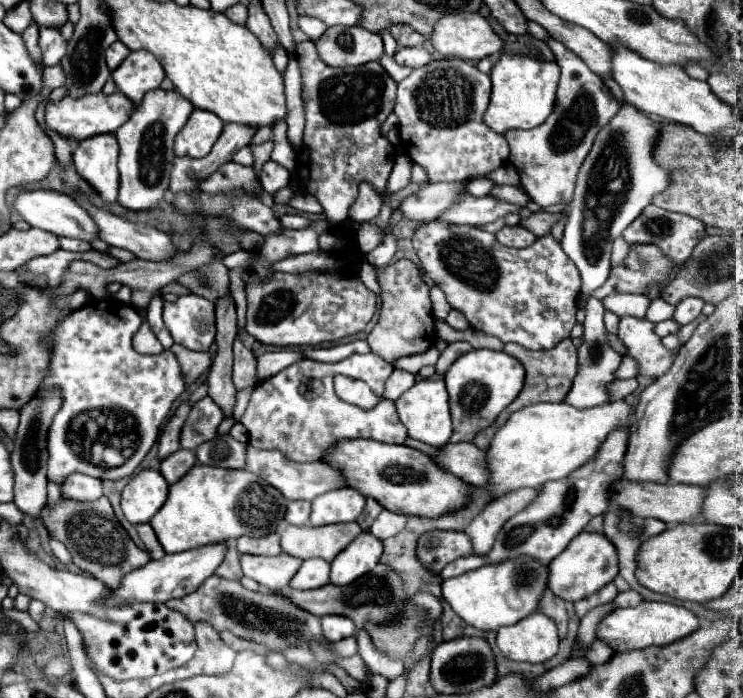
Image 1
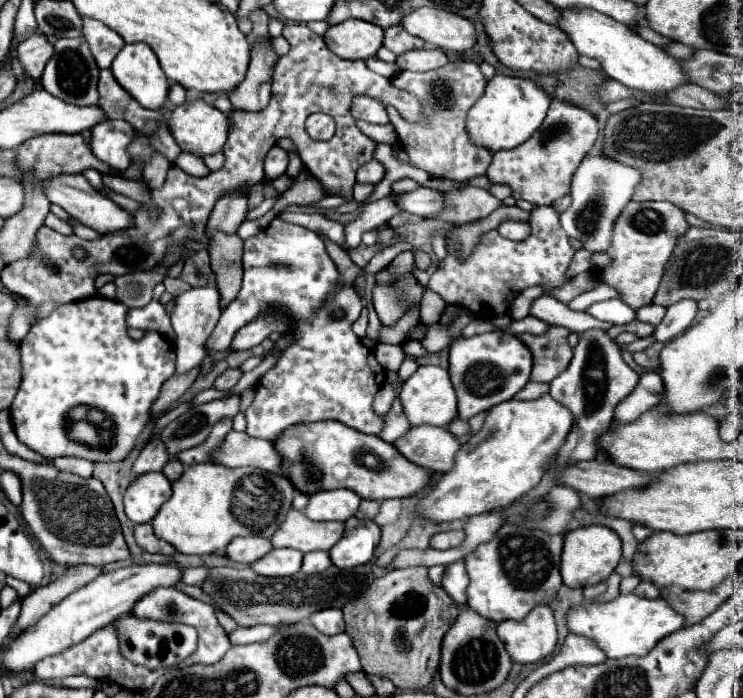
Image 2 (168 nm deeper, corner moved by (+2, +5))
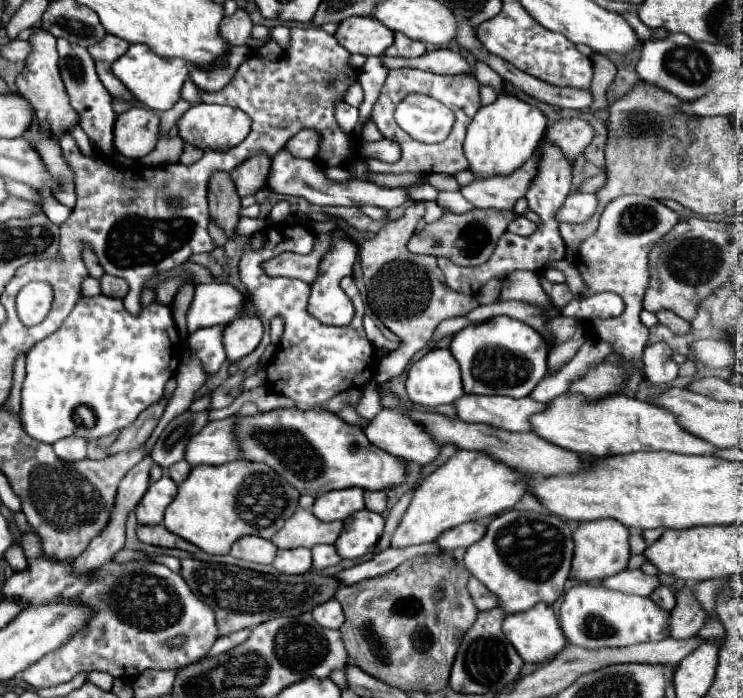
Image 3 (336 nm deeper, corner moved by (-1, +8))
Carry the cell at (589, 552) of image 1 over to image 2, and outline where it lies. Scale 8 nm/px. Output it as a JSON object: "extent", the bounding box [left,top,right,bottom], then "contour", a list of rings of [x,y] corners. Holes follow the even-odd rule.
{"extent":[560,524,622,588],"contour":[[[592,524],[584,528],[576,528],[566,532],[564,536],[564,550],[560,556],[560,574],[562,582],[570,588],[586,588],[606,580],[622,556],[622,542],[618,534],[606,526]]]}

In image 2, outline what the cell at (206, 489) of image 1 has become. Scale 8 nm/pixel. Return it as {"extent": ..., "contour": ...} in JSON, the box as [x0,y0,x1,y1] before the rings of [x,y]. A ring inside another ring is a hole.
{"extent":[152,462,294,554],"contour":[[[214,462],[192,464],[184,468],[184,474],[172,482],[172,496],[162,504],[152,520],[156,536],[170,542],[182,554],[214,554],[224,550],[236,536],[264,536],[270,538],[284,522],[294,498],[294,486],[288,478],[262,472],[256,468],[228,468]]]}

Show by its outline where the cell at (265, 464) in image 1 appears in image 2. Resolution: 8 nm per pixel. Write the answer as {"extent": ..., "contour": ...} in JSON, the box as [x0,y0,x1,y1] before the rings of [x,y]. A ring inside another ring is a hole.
{"extent":[212,430,286,476],"contour":[[[232,430],[212,456],[214,456],[214,462],[224,464],[228,468],[252,466],[252,468],[286,476],[284,456],[278,454],[278,450],[274,448],[274,442],[252,438],[246,432]]]}

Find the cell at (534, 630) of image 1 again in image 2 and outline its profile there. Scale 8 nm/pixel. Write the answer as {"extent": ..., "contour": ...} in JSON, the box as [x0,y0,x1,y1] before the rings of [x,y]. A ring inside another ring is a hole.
{"extent":[498,606,558,662],"contour":[[[536,606],[524,620],[504,620],[498,624],[498,638],[504,642],[514,662],[538,662],[552,654],[558,642],[554,614],[550,606]]]}

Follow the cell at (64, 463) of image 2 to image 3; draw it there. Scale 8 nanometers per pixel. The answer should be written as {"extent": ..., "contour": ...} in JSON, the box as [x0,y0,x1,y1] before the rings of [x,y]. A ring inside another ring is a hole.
{"extent":[53,437,87,461],"contour":[[[71,437],[71,439],[59,439],[59,443],[53,445],[57,457],[65,459],[65,461],[79,461],[87,457],[87,441],[79,439],[79,437]]]}

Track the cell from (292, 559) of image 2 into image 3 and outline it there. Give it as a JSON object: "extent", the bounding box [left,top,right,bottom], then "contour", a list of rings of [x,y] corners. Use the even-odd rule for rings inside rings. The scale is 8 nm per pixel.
{"extent":[273,547,313,575],"contour":[[[299,547],[299,549],[289,549],[289,551],[277,551],[273,567],[285,575],[301,575],[303,571],[311,571],[313,567],[311,549]]]}

